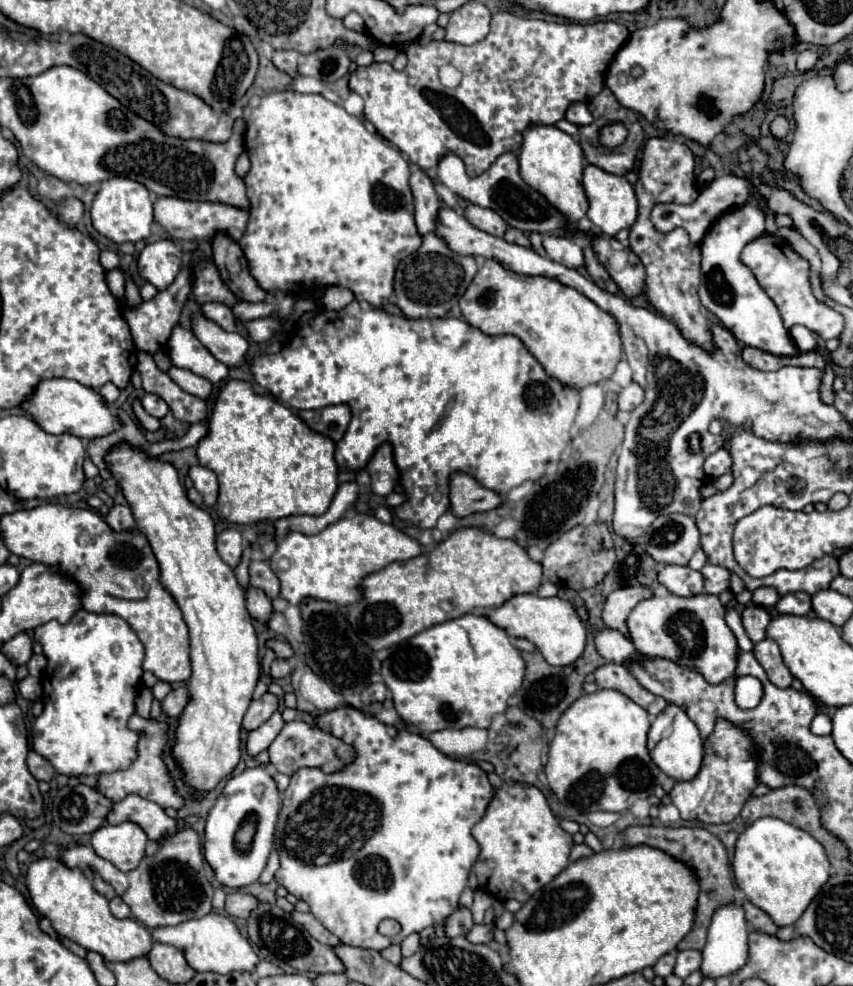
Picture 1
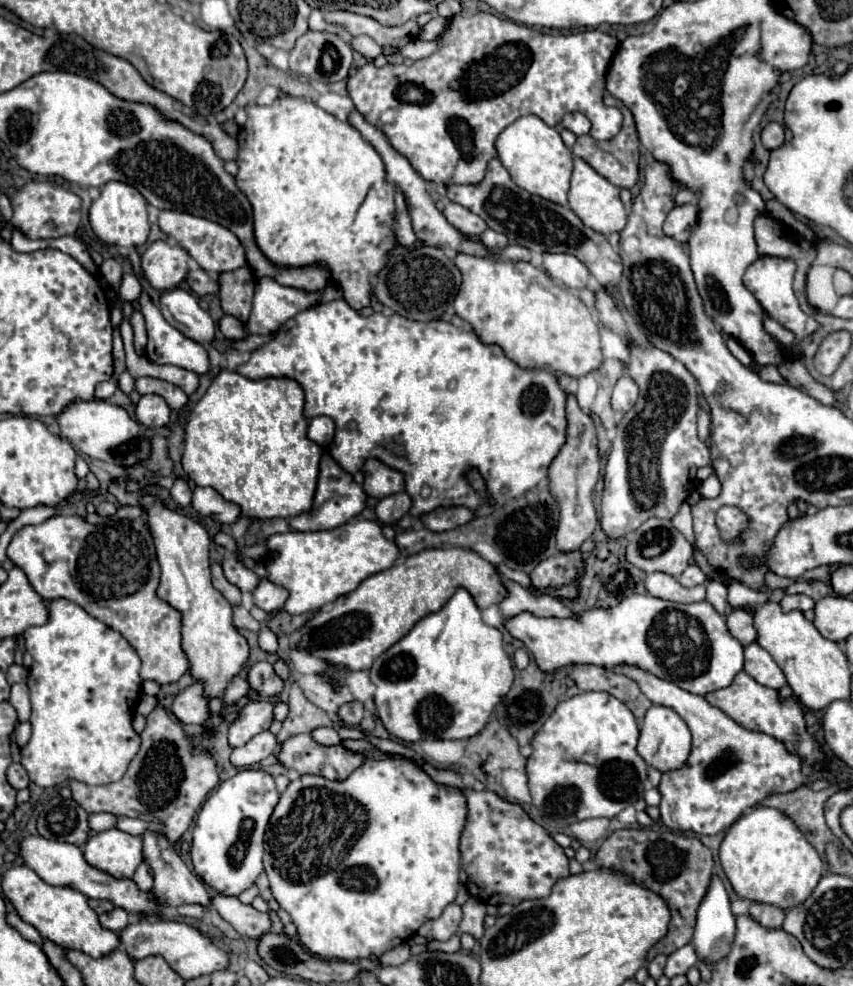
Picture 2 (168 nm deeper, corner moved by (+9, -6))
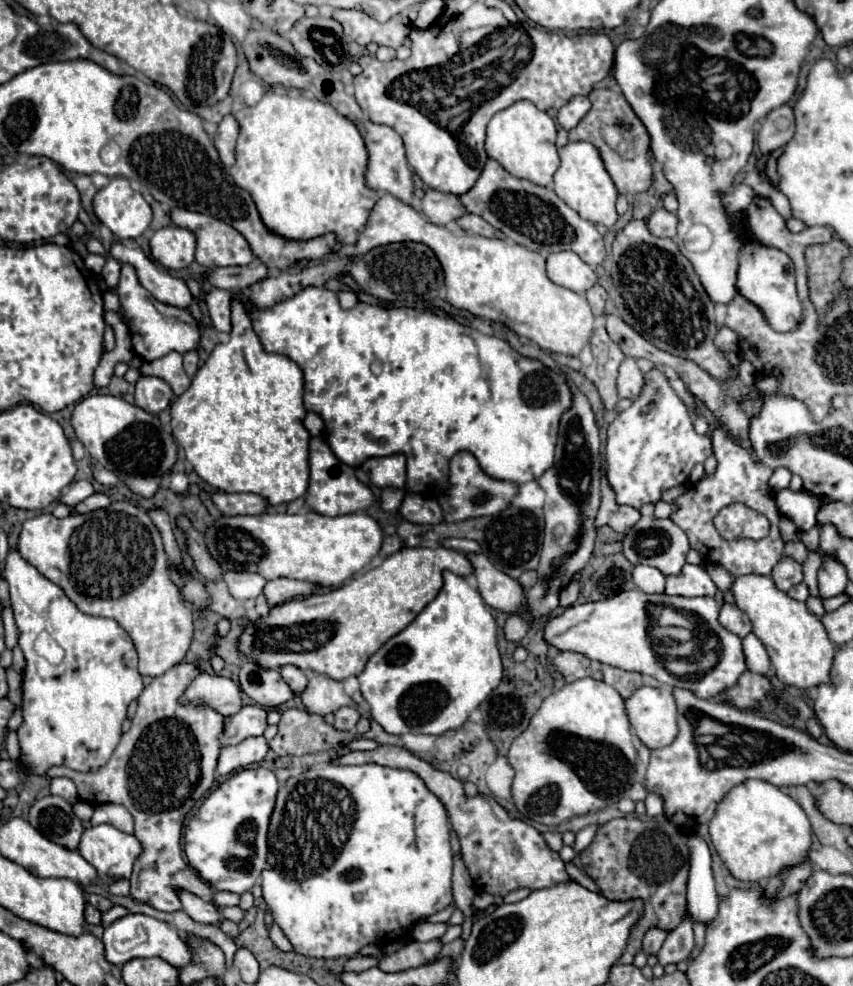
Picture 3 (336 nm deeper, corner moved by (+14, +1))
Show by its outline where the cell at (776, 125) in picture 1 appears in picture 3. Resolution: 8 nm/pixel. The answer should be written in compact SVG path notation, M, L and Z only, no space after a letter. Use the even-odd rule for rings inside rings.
M786 104L772 110L762 122L760 132L758 132L760 152L770 154L776 148L782 148L784 144L788 144L792 136L794 136L794 112Z

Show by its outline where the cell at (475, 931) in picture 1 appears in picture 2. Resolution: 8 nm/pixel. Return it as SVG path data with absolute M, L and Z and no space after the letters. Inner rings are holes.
M453 935L449 941L433 941L433 943L429 943L429 947L431 949L437 949L437 951L445 951L445 953L455 953L455 951L459 951L461 949L461 943L459 943L459 937L457 935Z

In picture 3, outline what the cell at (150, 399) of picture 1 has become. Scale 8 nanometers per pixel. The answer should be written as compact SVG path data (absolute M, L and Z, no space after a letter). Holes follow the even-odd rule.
M140 376L136 382L136 406L158 414L162 412L174 398L174 392L168 382L158 376Z

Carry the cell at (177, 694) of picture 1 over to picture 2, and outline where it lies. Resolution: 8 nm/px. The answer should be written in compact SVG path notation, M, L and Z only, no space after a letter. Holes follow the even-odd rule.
M193 683L187 689L183 689L171 705L173 715L181 721L181 723L195 723L201 725L207 719L207 701L203 697L203 689L201 685Z

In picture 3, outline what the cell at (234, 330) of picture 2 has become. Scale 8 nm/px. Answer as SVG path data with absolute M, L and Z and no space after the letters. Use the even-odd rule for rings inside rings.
M214 288L206 294L206 308L212 320L212 326L218 332L230 332L232 324L230 324L230 304L232 304L232 292L230 290L220 290Z

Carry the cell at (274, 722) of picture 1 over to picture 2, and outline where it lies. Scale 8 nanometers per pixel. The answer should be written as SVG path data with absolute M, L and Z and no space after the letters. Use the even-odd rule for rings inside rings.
M263 731L259 735L255 735L253 739L249 739L245 745L235 747L231 753L231 763L235 767L249 767L249 765L257 765L261 759L269 757L277 747L277 739L271 731Z

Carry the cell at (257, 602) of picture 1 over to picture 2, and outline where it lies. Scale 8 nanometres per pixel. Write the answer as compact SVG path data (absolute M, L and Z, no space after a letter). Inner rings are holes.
M213 563L213 565L211 565L211 571L213 571L213 585L225 595L225 599L227 599L233 607L241 605L241 591L237 589L237 585L233 585L233 583L229 583L229 581L225 579L221 565L219 565L219 563Z

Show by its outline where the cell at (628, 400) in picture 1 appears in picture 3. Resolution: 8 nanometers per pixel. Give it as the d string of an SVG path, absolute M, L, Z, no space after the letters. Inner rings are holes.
M626 358L618 374L618 396L636 398L644 386L644 372L638 368L634 358Z

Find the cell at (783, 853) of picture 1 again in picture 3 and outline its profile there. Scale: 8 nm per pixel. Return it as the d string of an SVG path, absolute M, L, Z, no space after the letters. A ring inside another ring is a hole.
M746 780L730 788L718 802L716 814L710 820L710 840L734 878L760 882L778 874L784 866L806 858L812 830L804 810L778 786L764 780Z

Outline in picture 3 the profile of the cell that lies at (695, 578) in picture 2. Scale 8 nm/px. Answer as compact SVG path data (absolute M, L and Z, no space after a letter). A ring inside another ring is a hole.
M686 564L680 574L666 578L664 594L668 596L714 596L716 584L708 576L708 572L700 566Z

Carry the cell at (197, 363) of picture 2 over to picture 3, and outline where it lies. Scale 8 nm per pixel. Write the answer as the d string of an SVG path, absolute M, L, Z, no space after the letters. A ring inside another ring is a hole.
M128 264L122 266L122 274L120 274L116 294L120 298L120 310L124 314L128 330L130 330L132 350L138 358L152 362L156 358L162 358L162 356L174 352L174 350L184 354L184 352L200 348L198 322L192 318L192 314L184 308L176 308L176 306L162 304L162 302L154 300L150 296L150 292L144 290L144 286L140 286L140 282L136 278L136 270Z

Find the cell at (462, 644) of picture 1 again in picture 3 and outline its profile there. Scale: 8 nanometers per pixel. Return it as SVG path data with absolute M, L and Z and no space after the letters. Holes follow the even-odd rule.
M444 572L444 586L442 590L438 592L438 596L414 618L414 622L410 622L402 632L398 632L396 636L392 636L366 664L366 670L358 676L358 682L360 682L360 692L364 696L364 700L368 702L370 706L370 712L372 712L372 718L388 732L388 734L406 734L406 732L412 732L412 734L432 734L432 736L440 736L448 730L456 730L460 728L468 714L472 710L476 710L480 706L480 702L484 702L484 698L502 682L502 662L500 662L500 652L498 652L498 646L496 646L496 622L492 618L492 614L488 612L480 592L462 576L458 574L452 574L452 572Z

